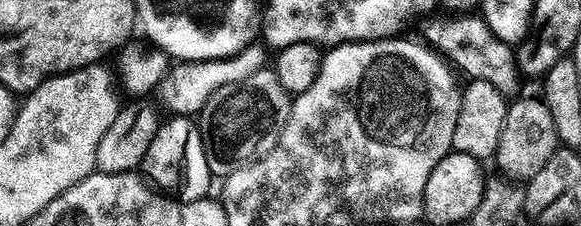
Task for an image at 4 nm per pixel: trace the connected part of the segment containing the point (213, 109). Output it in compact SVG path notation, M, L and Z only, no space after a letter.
M273 69L256 71L255 73L251 73L251 77L243 77L243 81L235 81L231 85L223 85L223 89L215 89L215 93L211 93L211 97L207 97L207 105L203 105L203 109L195 119L197 128L199 129L199 137L203 141L203 153L207 157L210 176L217 177L218 175L218 177L224 177L230 175L231 173L235 173L235 169L250 167L252 163L258 163L263 157L267 157L267 153L271 153L271 149L275 149L275 145L279 141L279 133L283 133L283 125L287 125L290 102L291 95L280 84L279 77Z

